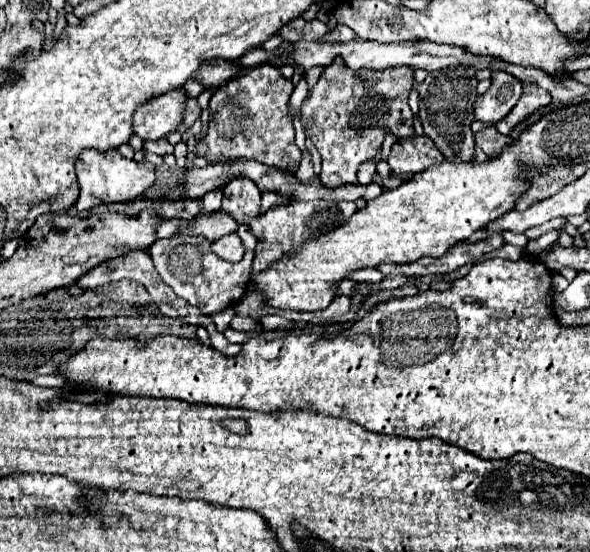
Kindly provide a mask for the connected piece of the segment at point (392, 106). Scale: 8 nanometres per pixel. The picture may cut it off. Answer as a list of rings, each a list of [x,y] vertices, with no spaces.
[[[335,57],[331,65],[325,67],[319,83],[311,89],[309,99],[303,103],[301,117],[305,117],[307,127],[305,133],[311,143],[317,147],[321,155],[321,173],[319,179],[325,187],[339,187],[345,183],[357,183],[357,169],[363,161],[373,159],[377,151],[381,151],[385,133],[391,131],[397,139],[411,139],[413,137],[413,113],[409,109],[407,97],[415,85],[411,67],[401,69],[385,69],[385,71],[351,71],[341,57]]]

